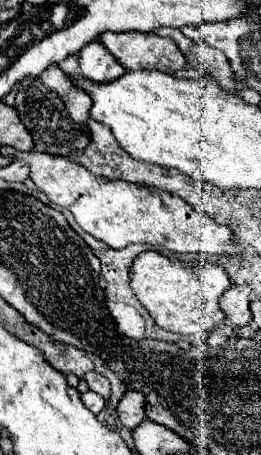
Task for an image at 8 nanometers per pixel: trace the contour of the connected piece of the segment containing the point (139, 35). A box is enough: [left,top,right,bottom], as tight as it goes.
[99,32,187,72]

